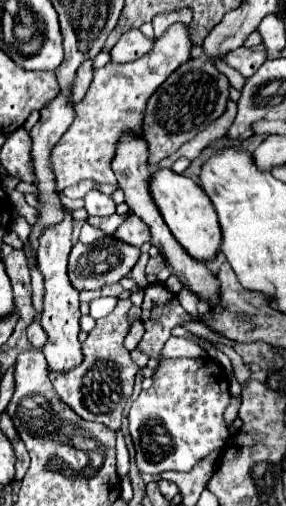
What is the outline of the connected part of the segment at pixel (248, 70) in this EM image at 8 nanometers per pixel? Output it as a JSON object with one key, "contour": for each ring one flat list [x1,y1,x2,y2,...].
{"contour":[[260,43,254,49,250,47,240,47,232,53,228,53,228,57,224,57,224,61,238,69,244,77,252,77,256,73,256,69,266,61,266,47]]}

